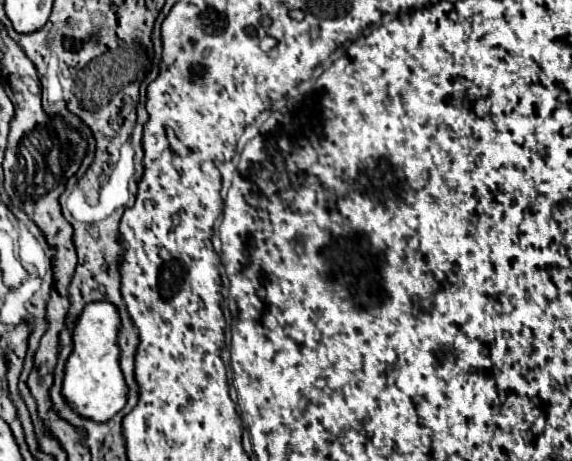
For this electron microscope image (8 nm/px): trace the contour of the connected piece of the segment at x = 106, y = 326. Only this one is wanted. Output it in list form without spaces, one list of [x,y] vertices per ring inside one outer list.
[[[91,302],[85,306],[75,332],[75,350],[67,360],[67,372],[63,380],[63,396],[81,416],[95,422],[107,422],[127,404],[127,382],[119,370],[119,310],[111,302]]]

